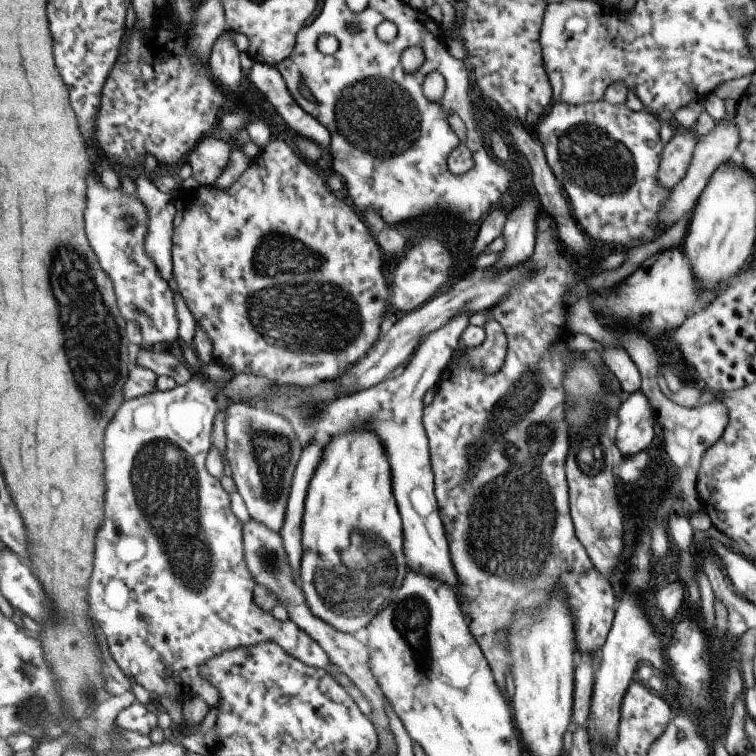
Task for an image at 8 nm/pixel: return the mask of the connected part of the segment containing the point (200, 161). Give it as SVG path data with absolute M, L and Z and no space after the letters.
M211 135L204 137L188 156L191 176L203 187L215 187L230 163L234 149L221 138Z

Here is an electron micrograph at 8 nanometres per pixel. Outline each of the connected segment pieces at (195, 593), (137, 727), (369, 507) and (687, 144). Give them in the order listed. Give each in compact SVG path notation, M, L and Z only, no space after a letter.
M241 373L234 375L224 384L213 382L209 376L203 374L192 378L176 389L163 392L157 390L152 395L126 400L121 409L114 416L114 420L107 427L105 442L105 462L106 462L106 520L98 532L96 541L94 574L90 580L90 612L106 635L108 650L113 660L120 670L127 676L141 685L151 693L152 698L156 695L181 701L183 694L189 694L191 698L197 696L202 698L212 707L217 707L220 701L218 690L200 673L200 666L212 658L218 657L228 650L235 650L241 647L255 646L261 643L273 641L279 643L287 652L295 658L320 669L329 669L333 662L326 650L312 636L304 630L300 630L299 625L291 619L283 622L272 612L263 610L255 604L254 588L258 585L252 577L248 564L246 563L246 551L244 546L244 522L234 513L231 494L226 491L222 482L215 478L206 467L206 460L213 446L213 422L217 418L217 412L221 408L226 409L233 403L247 403L258 397L271 397L279 395L282 390L280 381L272 381L267 377Z
M135 701L123 708L116 715L114 724L124 730L135 731L141 734L151 734L159 726L157 712L147 705Z
M373 432L335 435L310 484L302 526L302 563L299 583L313 614L337 630L354 635L395 602L409 572L402 513L394 493L394 481L387 451Z
M686 130L683 134L675 134L663 145L660 152L656 181L659 186L669 190L673 188L685 174L697 134L694 130Z

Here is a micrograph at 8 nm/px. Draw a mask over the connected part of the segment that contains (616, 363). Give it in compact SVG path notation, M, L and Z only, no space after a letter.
M602 349L597 352L602 364L617 379L620 390L624 396L634 393L638 387L637 370L634 368L633 361L625 350Z

